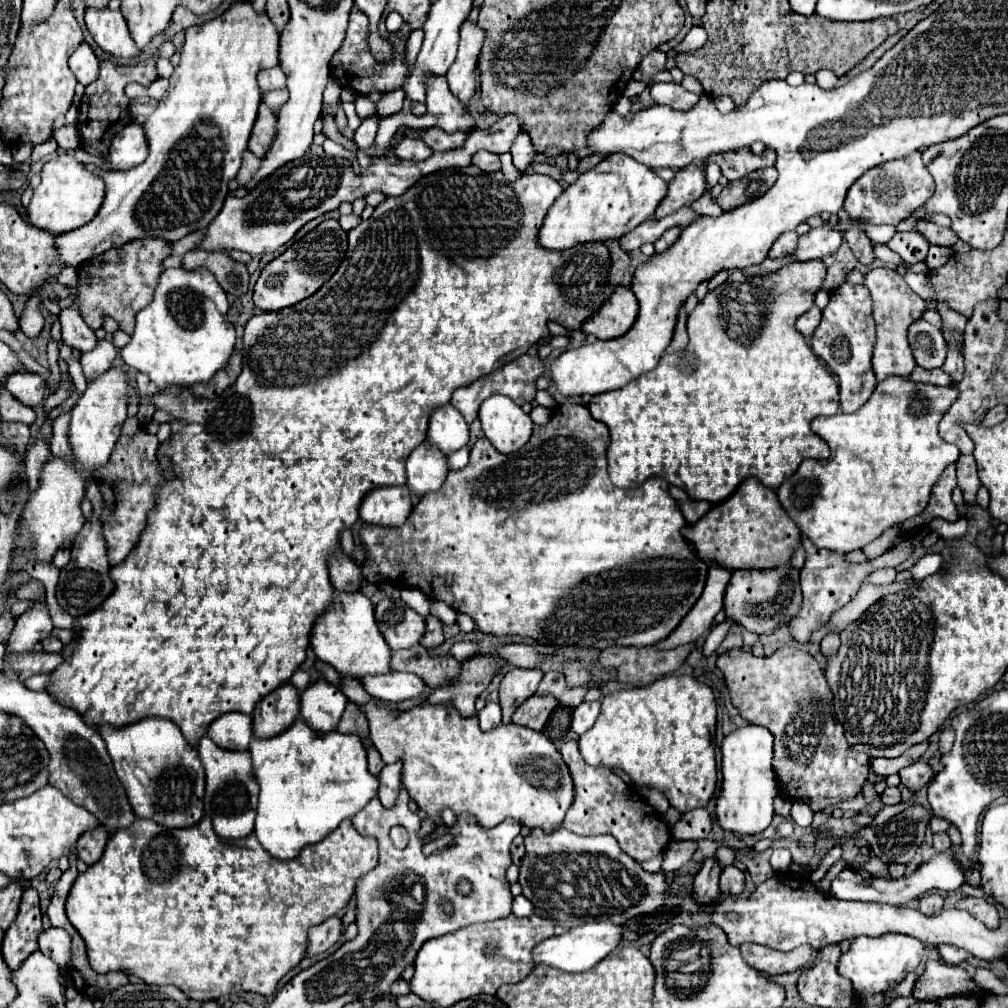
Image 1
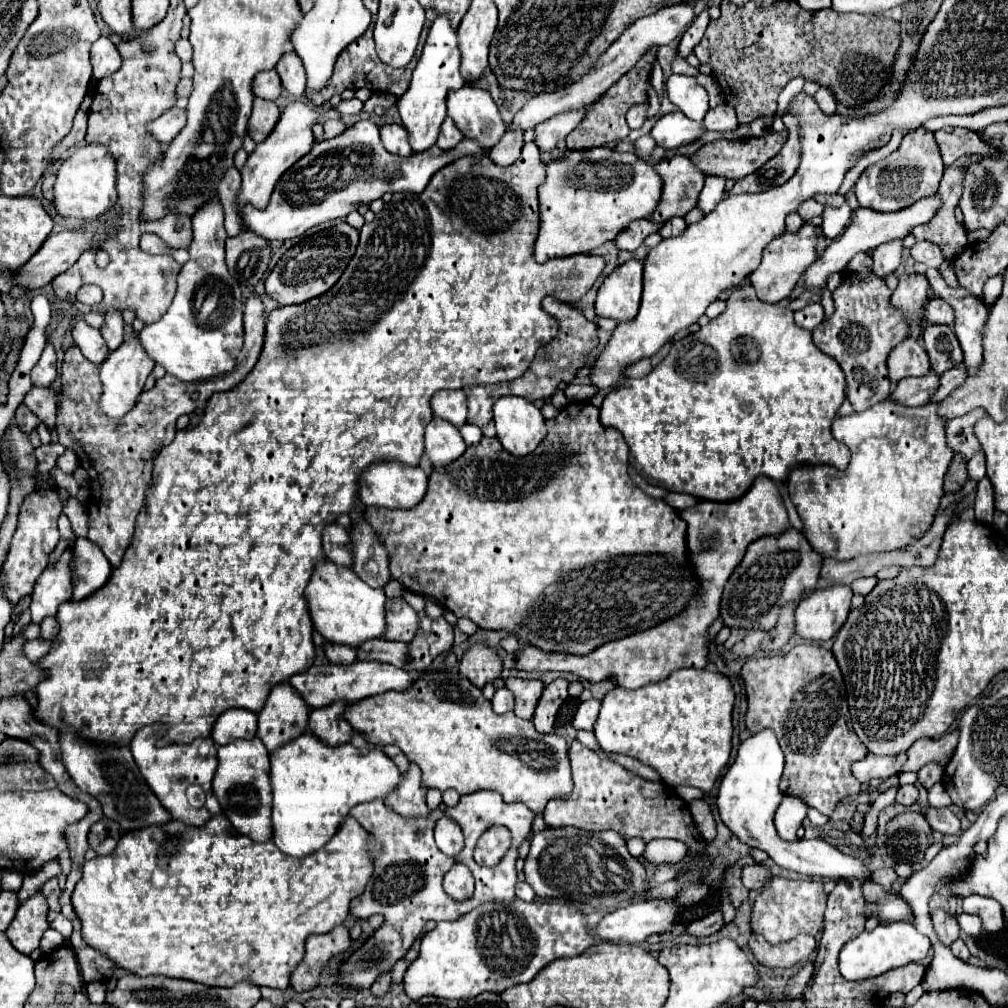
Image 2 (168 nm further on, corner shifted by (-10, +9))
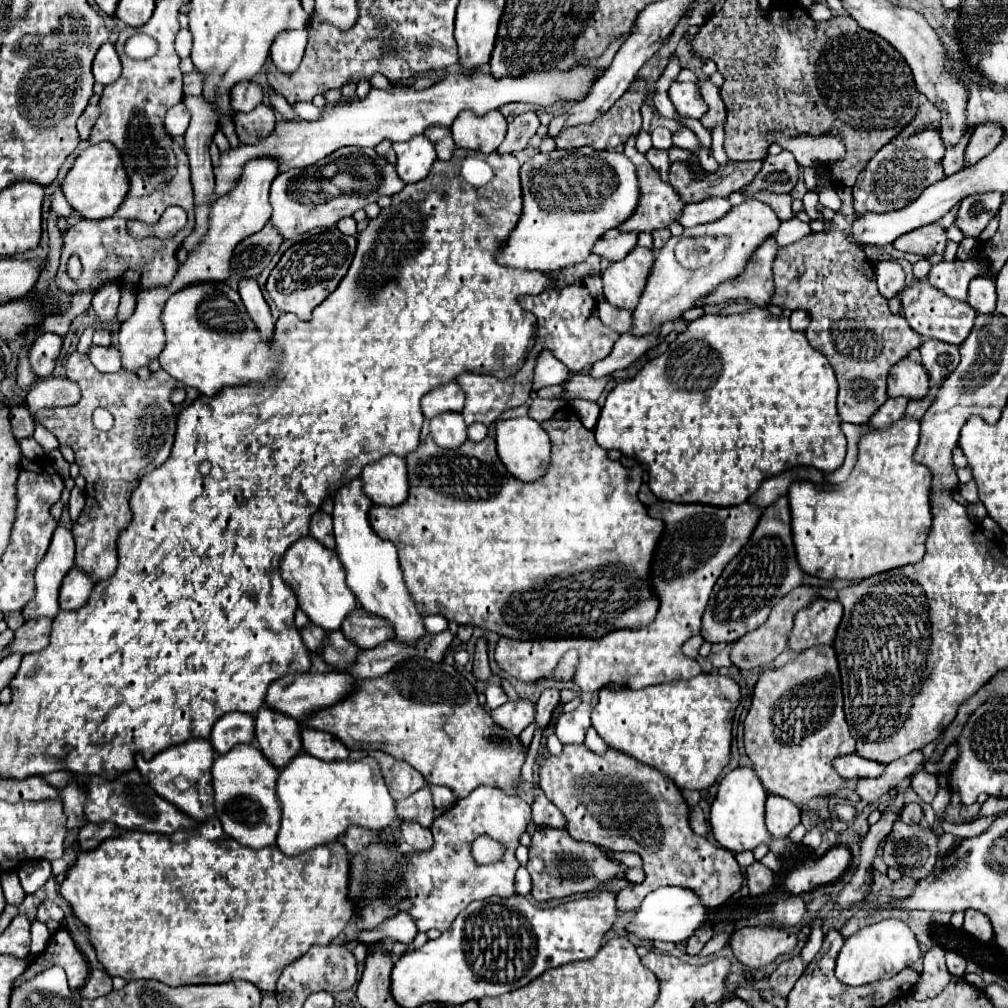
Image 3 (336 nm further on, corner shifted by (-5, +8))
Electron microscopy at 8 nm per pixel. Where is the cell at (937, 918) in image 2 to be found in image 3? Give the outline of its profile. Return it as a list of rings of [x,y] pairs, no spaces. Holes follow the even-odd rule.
[[[933,945],[923,957],[923,973],[913,987],[915,999],[929,999],[943,991],[949,983],[951,973],[945,967],[945,949],[941,945]]]

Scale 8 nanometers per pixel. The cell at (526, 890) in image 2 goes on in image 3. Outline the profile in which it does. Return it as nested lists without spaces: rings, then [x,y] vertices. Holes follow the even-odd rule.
[[[519,867],[519,871],[517,871],[515,891],[517,891],[519,895],[527,895],[527,893],[531,891],[531,877],[529,877],[529,873],[527,873],[525,867]]]

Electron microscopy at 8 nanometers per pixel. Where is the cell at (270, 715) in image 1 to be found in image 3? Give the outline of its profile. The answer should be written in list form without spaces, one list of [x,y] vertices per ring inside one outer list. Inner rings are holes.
[[[263,705],[255,719],[255,737],[263,755],[275,767],[283,767],[287,759],[301,751],[301,727],[299,723],[267,705]]]

